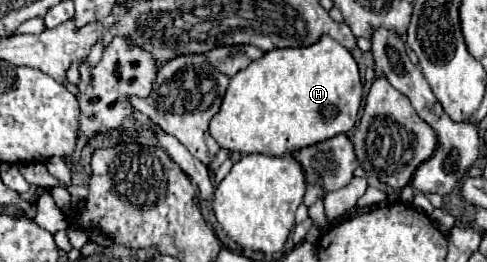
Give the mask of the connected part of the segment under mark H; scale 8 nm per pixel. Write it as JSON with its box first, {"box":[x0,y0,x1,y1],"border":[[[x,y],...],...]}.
{"box":[210,36,362,156],"border":[[[322,36],[318,44],[314,46],[308,46],[308,48],[278,48],[278,50],[272,50],[272,52],[266,52],[260,60],[254,60],[248,68],[240,70],[232,80],[230,80],[230,86],[226,90],[226,96],[222,100],[222,106],[218,110],[218,114],[210,120],[210,134],[212,138],[220,144],[222,150],[228,150],[230,154],[252,154],[252,152],[260,152],[260,154],[266,154],[266,156],[288,156],[292,152],[298,152],[306,146],[314,146],[318,142],[324,142],[324,140],[330,140],[338,134],[348,134],[354,126],[356,126],[356,120],[358,120],[358,110],[360,110],[360,102],[362,102],[362,82],[360,82],[360,74],[358,74],[358,66],[352,58],[352,54],[342,46],[338,44],[334,38],[330,36]]]}

